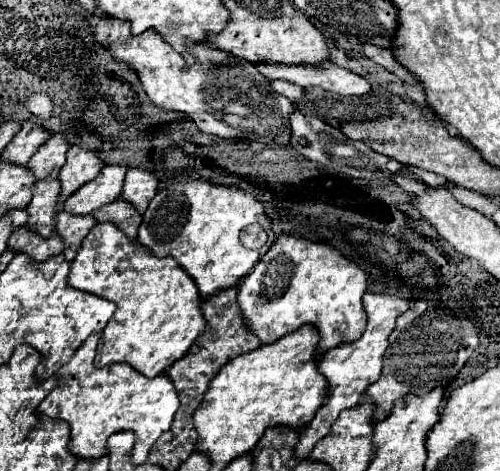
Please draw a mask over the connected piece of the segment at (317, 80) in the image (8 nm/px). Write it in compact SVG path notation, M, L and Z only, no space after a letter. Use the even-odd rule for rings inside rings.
M325 62L323 66L283 66L283 64L259 64L257 70L265 78L281 78L303 88L319 86L327 92L341 96L365 96L371 86L359 74L353 74L345 68L339 68L333 62Z

